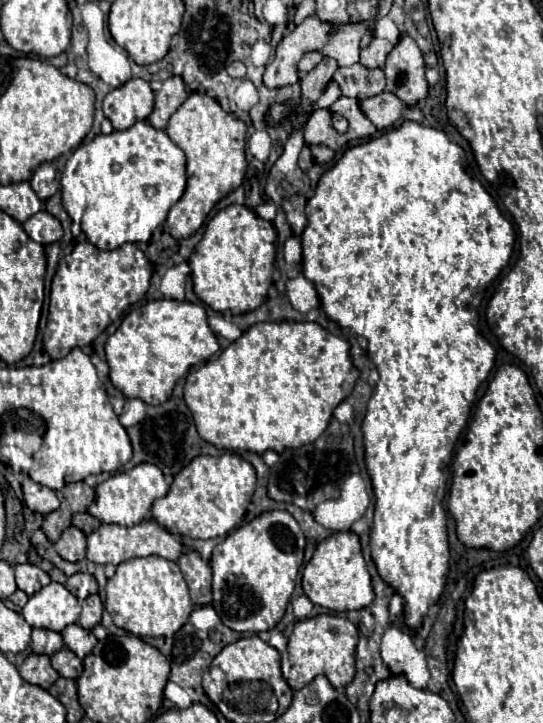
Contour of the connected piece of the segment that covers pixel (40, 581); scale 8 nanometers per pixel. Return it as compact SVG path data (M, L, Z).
M31 563L17 565L15 567L15 579L17 579L17 587L21 591L25 591L27 595L37 593L41 587L51 583L49 575L43 569L39 569L37 565L31 565Z

